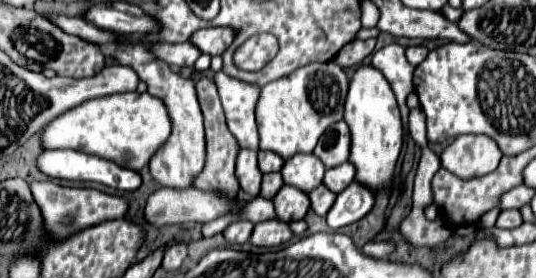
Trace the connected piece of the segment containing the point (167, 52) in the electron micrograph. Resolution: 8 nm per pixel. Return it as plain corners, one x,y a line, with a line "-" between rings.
183,42
183,44
155,44
153,52
165,60
167,64
175,64
175,66
193,66
195,60
201,56
199,50
195,50
195,46
191,42

